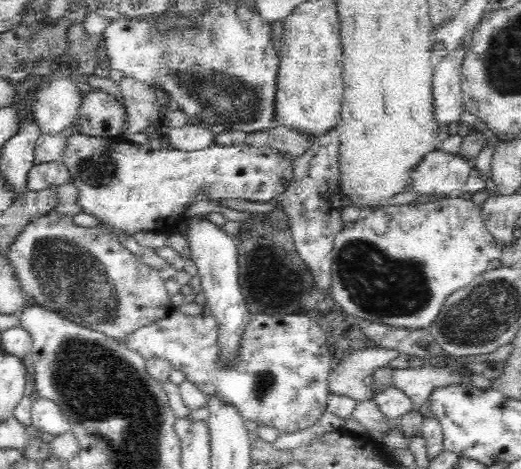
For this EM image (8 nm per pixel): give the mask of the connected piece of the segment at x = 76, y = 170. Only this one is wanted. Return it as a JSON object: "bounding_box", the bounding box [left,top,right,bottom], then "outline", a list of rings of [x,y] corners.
{"bounding_box":[63,133,293,235],"outline":[[[75,133],[66,137],[63,162],[71,177],[71,185],[79,189],[79,205],[83,212],[95,216],[100,225],[117,229],[127,235],[138,231],[155,231],[169,235],[175,232],[179,222],[187,223],[187,207],[197,201],[227,201],[241,199],[253,203],[267,203],[287,192],[293,180],[293,159],[291,154],[283,154],[271,146],[251,146],[232,144],[222,146],[213,143],[205,149],[192,152],[175,150],[153,150],[147,145],[125,141],[121,137],[91,137]]]}

